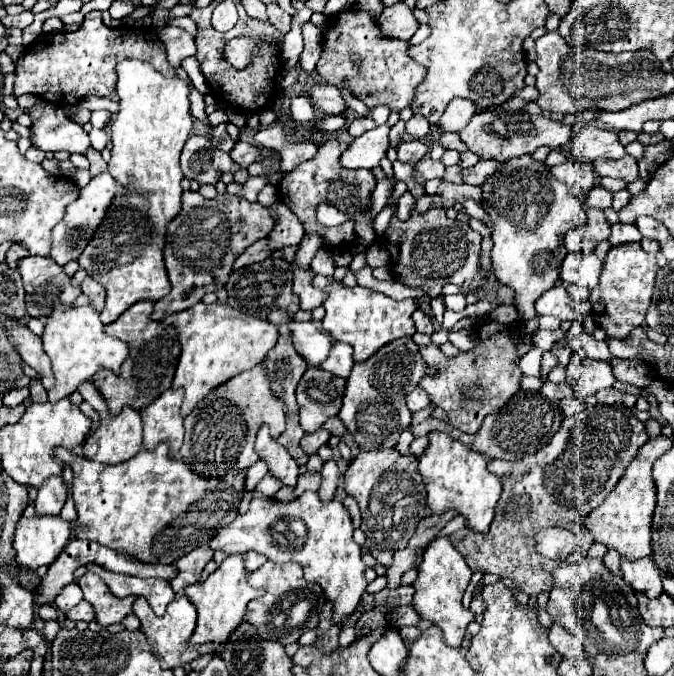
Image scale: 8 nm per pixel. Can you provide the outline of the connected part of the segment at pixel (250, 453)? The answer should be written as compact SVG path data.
M260 362L254 368L244 370L214 388L184 418L186 436L178 458L186 460L194 472L208 478L246 470L258 460L258 454L254 450L254 438L262 424L268 424L272 438L278 438L286 426L286 410L284 402L280 402L280 398L272 394L268 374L264 374L264 364Z

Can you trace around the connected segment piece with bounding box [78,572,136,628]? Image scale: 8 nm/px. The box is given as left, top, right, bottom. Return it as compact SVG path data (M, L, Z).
M86 572L80 580L78 580L82 592L84 592L84 600L88 600L94 606L96 612L96 622L100 626L110 626L116 622L122 622L126 614L130 614L132 610L132 602L136 600L134 596L126 596L126 598L116 598L108 586L102 582L102 578L98 578L92 572Z

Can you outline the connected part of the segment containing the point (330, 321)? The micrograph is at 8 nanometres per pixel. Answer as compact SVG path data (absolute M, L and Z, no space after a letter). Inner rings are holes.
M322 274L314 276L314 286L322 288L328 294L328 298L323 304L325 316L322 320L322 328L326 332L330 332L334 340L350 344L354 348L356 362L370 358L384 344L388 344L396 338L402 338L402 336L412 336L416 332L414 322L410 318L412 312L418 308L416 300L398 302L398 300L394 300L386 294L380 294L376 290L370 290L370 288L362 288L362 286L348 288L340 280L334 280L334 278L328 278Z

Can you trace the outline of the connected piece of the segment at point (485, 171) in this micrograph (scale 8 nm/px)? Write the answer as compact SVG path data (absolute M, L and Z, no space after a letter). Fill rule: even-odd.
M480 160L476 166L462 170L462 176L464 176L464 182L466 182L466 184L482 186L482 182L484 182L490 174L494 174L496 170L500 170L500 164L498 164L496 160Z

